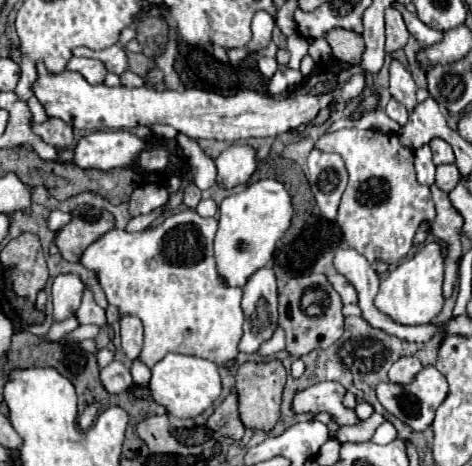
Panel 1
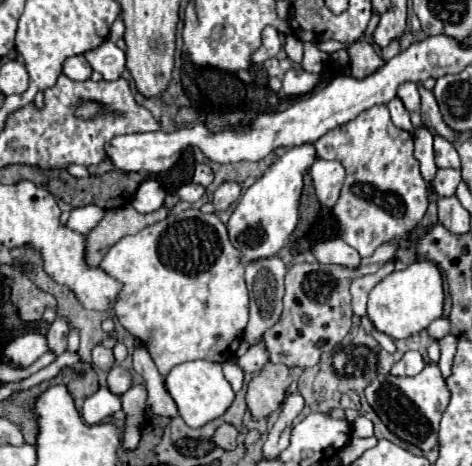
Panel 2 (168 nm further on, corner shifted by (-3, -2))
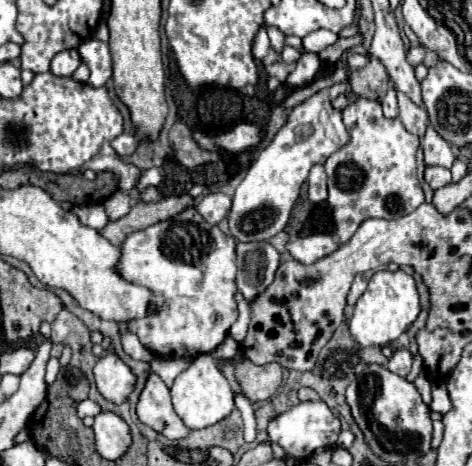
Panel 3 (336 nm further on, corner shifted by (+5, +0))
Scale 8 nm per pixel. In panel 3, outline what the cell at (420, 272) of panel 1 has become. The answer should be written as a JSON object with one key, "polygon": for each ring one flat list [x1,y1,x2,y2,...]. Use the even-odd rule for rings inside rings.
{"polygon":[[400,268,396,272,376,272,368,282,366,292,356,302,354,316,350,320,350,334,360,346,388,346,392,340,406,332,406,328,418,318,420,310,420,292,416,288,414,276]]}

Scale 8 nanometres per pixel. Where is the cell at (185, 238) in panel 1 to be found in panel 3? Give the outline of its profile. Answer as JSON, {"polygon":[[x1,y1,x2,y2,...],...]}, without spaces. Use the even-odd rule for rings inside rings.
{"polygon":[[186,208,180,214,152,224,144,230,132,232,120,244,120,260,116,272,138,286,152,292,150,312,144,318,128,320,128,330,158,358,196,358,198,354,214,352,228,336,230,326,236,322,236,240,226,236,218,226,208,224,196,208]]}

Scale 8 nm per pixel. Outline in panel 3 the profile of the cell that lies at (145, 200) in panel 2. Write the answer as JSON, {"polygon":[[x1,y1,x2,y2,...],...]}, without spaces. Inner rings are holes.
{"polygon":[[150,168,150,170,142,172,140,180,136,182,136,190,138,190,138,192,144,192,146,188,150,188,150,186,158,186,160,182,162,182,162,174,160,174,160,170,158,170,158,168]]}

